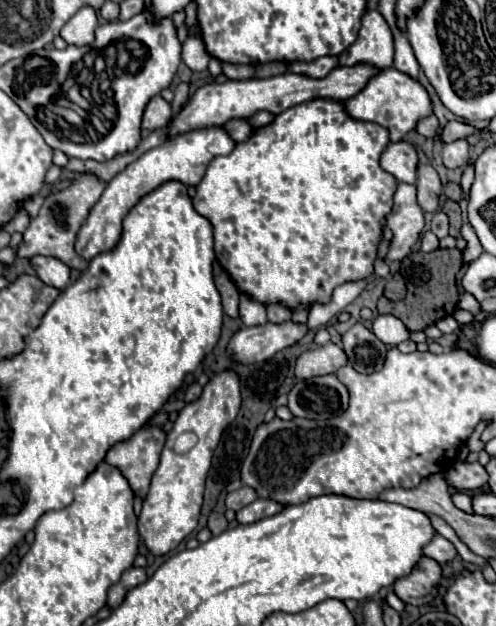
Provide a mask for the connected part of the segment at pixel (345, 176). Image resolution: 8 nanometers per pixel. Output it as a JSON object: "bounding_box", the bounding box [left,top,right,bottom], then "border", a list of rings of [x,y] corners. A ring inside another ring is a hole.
{"bounding_box":[193,100,397,310],"border":[[[311,100],[305,104],[293,106],[293,108],[285,110],[283,114],[275,116],[273,124],[255,130],[255,134],[247,142],[237,144],[231,154],[213,158],[207,166],[203,180],[195,188],[193,206],[201,216],[205,216],[211,222],[213,238],[215,238],[215,254],[221,254],[221,256],[217,256],[217,260],[229,272],[235,286],[241,292],[249,294],[251,298],[255,298],[263,304],[279,302],[293,310],[299,302],[305,302],[305,304],[329,302],[335,286],[349,282],[349,280],[363,280],[363,278],[371,276],[373,260],[377,254],[377,244],[381,242],[381,226],[385,224],[385,216],[391,212],[393,192],[397,186],[397,180],[391,178],[391,174],[387,174],[379,166],[379,156],[387,148],[387,144],[389,144],[389,138],[387,138],[387,130],[383,130],[383,126],[375,126],[373,122],[351,122],[351,118],[347,118],[347,114],[343,114],[343,106],[339,106],[339,102],[335,102],[335,100]]]}

